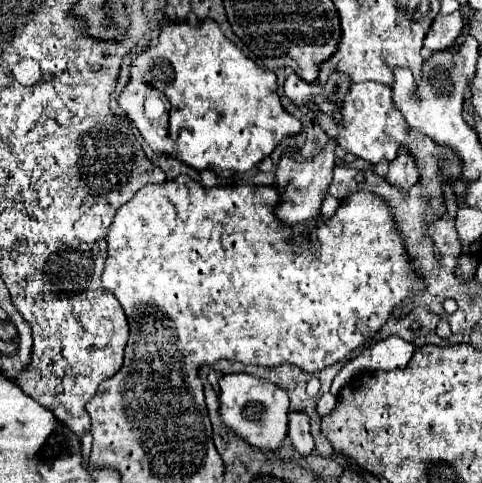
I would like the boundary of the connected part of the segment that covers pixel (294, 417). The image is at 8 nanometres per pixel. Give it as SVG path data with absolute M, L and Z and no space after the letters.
M290 413L290 421L288 421L288 439L292 443L292 447L302 455L308 457L314 449L314 441L310 435L310 423L308 417L304 413Z

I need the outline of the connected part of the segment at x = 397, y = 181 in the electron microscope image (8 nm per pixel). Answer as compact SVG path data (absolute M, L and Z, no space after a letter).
M400 149L400 155L396 157L396 161L390 163L390 169L386 173L386 181L394 187L398 187L400 191L408 193L410 187L418 181L418 169L414 159L406 153L406 149Z

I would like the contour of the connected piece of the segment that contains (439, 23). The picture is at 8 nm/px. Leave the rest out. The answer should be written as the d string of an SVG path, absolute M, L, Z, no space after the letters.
M454 11L450 15L436 15L426 39L424 39L424 47L430 51L442 51L448 49L456 37L462 33L464 27L464 19L460 11Z

